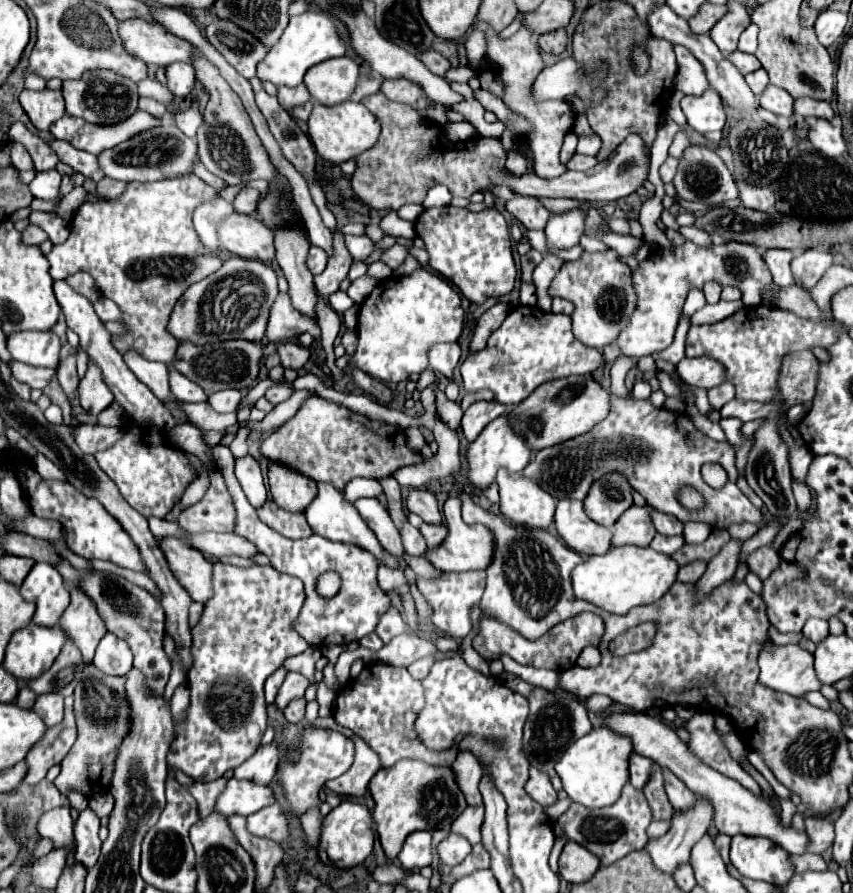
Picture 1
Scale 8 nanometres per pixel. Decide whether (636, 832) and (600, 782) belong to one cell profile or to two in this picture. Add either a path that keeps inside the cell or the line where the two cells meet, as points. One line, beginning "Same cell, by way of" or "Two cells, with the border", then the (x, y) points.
Two cells, with the border (573, 803), (582, 804), (582, 806), (585, 806), (586, 808), (593, 809), (610, 807), (620, 797), (623, 787), (629, 781)

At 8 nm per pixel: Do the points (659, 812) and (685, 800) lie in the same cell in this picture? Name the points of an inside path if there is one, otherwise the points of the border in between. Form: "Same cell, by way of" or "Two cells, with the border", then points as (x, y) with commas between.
Two cells, with the border (663, 770), (665, 791), (668, 795), (668, 800), (672, 805), (673, 813)

